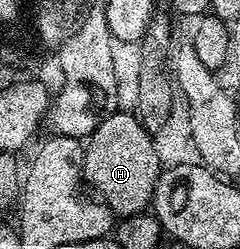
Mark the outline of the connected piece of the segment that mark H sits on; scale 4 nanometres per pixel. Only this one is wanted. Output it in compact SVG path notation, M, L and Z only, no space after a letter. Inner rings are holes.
M132 111L111 113L87 138L85 161L81 167L84 183L97 191L96 199L109 207L114 217L134 216L146 211L153 203L153 191L162 171L153 137Z

